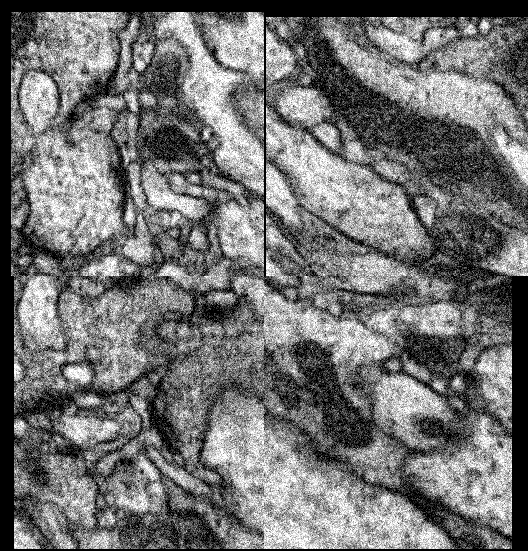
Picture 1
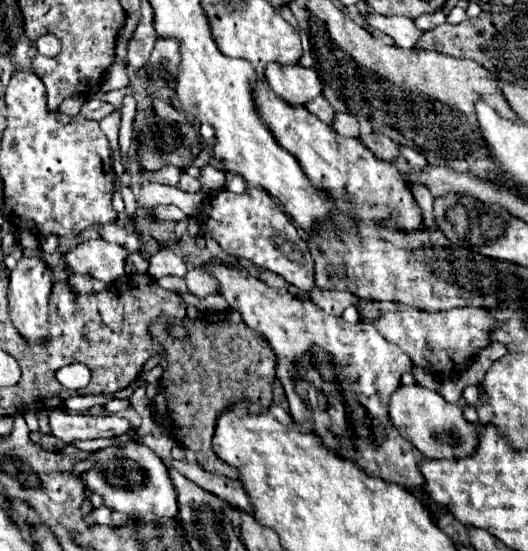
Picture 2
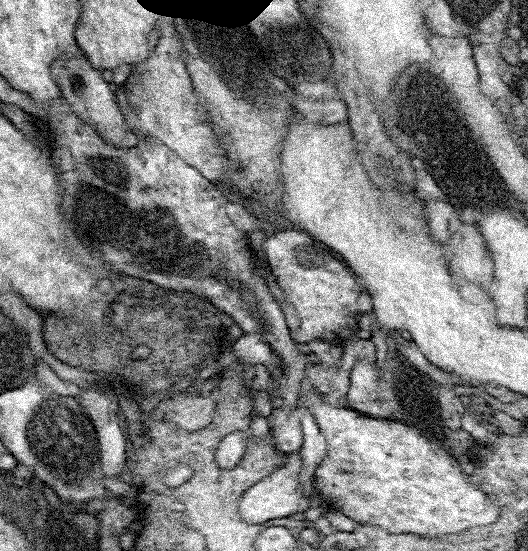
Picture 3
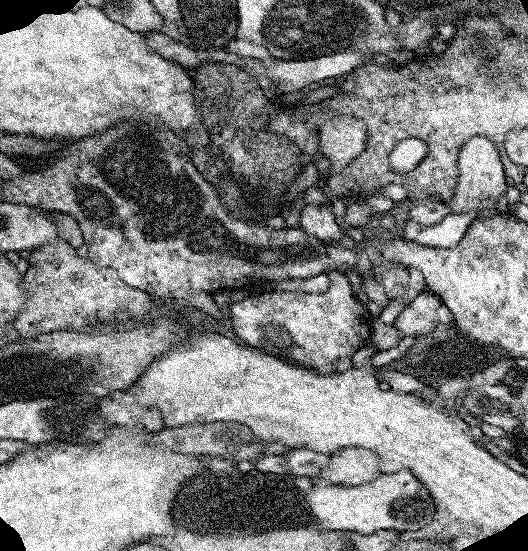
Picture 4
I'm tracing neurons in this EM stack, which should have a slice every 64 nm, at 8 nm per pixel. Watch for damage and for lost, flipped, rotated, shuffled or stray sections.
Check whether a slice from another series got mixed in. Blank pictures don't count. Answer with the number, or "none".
none

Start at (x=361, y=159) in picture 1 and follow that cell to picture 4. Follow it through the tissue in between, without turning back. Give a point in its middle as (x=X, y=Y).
(x=277, y=465)

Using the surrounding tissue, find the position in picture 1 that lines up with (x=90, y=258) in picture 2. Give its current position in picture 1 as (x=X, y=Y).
(x=100, y=273)

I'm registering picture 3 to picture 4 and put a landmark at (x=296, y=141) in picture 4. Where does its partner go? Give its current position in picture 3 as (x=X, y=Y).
(x=168, y=376)

